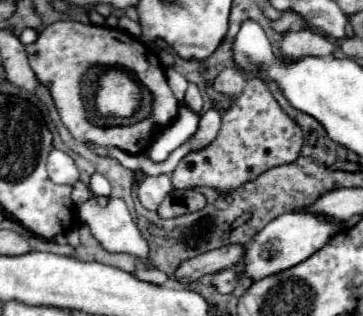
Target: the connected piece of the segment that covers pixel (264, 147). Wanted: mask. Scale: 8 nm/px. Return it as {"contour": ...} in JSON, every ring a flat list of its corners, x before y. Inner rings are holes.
{"contour":[[224,68,212,84,220,94,232,96,234,102,222,112,222,126,214,142,180,160,172,178,174,188,184,190,194,186,212,186,220,192,230,192,244,182,254,180,268,168,288,164,298,158,302,148,302,132,272,98,262,78,244,80,234,68]]}

